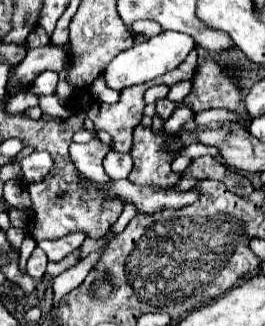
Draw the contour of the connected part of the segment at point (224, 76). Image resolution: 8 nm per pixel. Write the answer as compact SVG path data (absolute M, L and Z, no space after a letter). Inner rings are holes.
M206 61L192 79L192 91L182 101L194 113L220 107L220 109L238 109L240 89L234 85L234 79L226 69L214 61Z

